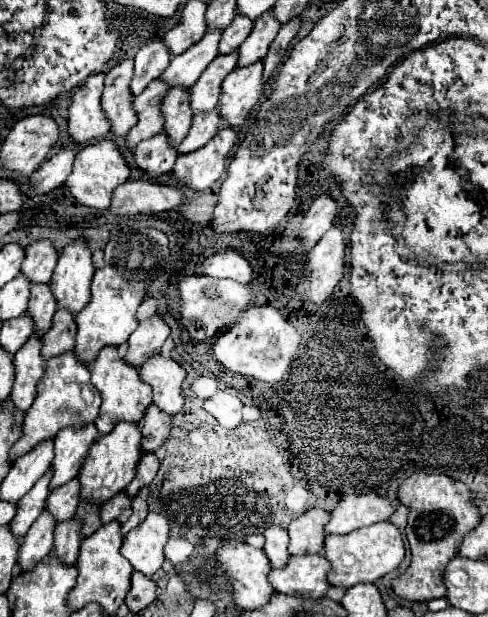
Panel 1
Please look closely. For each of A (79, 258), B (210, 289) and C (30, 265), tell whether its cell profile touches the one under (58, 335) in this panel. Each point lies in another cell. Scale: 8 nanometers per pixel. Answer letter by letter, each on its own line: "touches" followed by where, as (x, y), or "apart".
A: touches (66, 309)
B: apart
C: apart

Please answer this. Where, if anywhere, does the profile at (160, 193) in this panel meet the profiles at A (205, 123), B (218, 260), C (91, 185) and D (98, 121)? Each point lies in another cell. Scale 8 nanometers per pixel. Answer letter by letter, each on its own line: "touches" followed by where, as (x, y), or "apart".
A: apart
B: apart
C: touches (112, 192)
D: apart

